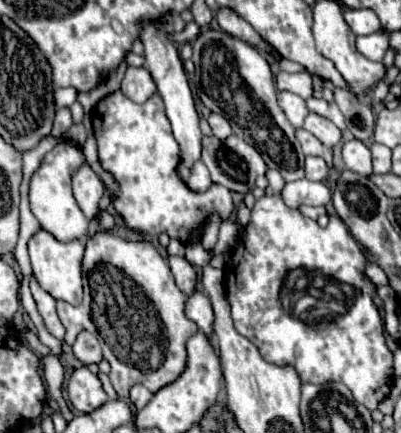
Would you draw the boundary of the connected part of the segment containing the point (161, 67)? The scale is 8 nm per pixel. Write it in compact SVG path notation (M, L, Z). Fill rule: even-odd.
M146 23L144 29L142 29L140 39L144 43L144 57L146 57L144 67L150 71L152 79L158 85L158 93L164 99L166 117L170 119L174 139L180 145L182 163L188 165L188 169L192 169L192 165L202 159L202 133L200 133L200 117L198 117L196 107L194 107L194 97L192 97L192 91L188 87L188 79L186 79L182 61L178 57L178 51L176 51L174 43L166 37L166 31L164 31L162 23Z

